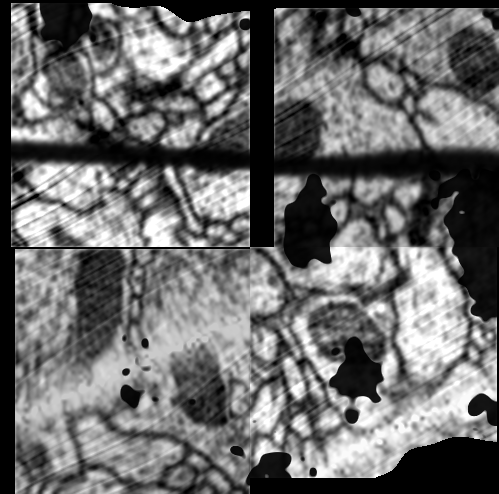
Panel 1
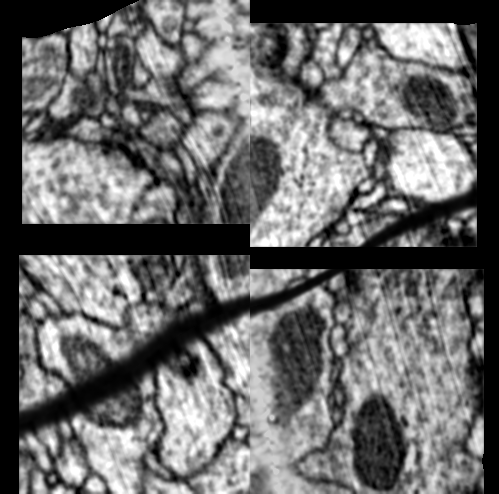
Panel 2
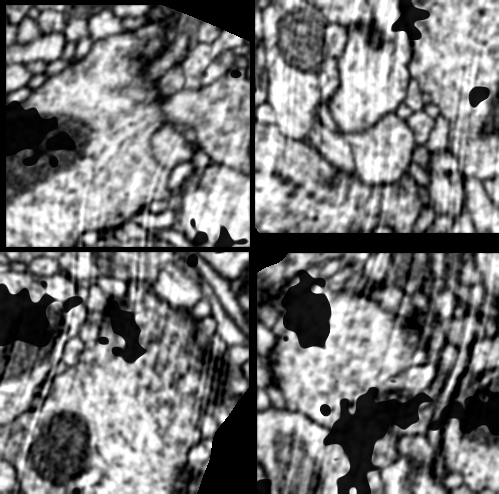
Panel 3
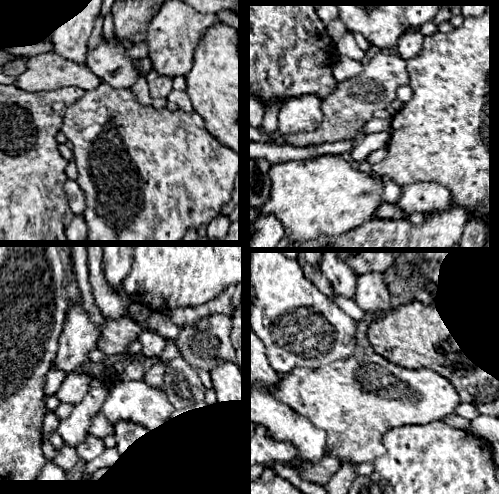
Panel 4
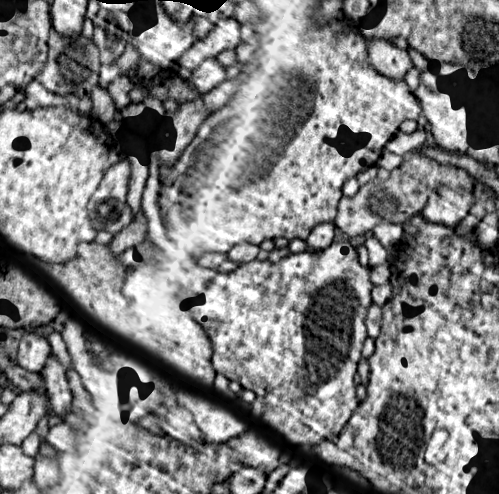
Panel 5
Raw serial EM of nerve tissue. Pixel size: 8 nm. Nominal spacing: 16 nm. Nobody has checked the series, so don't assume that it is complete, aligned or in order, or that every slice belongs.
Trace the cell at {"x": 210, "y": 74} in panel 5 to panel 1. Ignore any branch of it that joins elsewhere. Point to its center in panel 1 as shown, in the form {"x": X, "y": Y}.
{"x": 209, "y": 88}

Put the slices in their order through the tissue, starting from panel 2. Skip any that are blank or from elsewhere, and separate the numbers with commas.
2, 3, 4, 5, 1

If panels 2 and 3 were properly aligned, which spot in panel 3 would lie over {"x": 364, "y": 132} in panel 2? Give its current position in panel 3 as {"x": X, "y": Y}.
{"x": 186, "y": 153}

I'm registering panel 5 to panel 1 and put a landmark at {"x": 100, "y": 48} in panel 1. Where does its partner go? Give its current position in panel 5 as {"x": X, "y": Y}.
{"x": 111, "y": 38}

